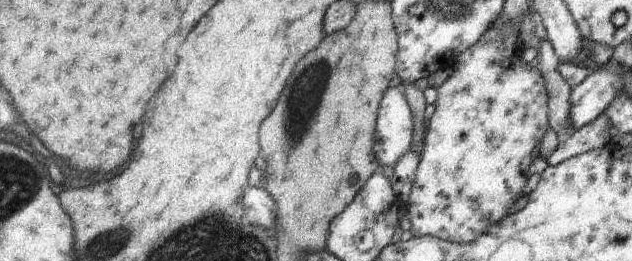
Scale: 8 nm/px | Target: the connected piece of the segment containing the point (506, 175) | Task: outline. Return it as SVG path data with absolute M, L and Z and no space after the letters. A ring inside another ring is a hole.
M501 16L497 17L489 29L481 36L481 39L470 45L459 55L457 63L452 69L449 78L437 89L437 100L434 102L435 111L429 120L425 139L423 139L423 153L417 166L415 174L415 183L411 189L411 195L407 203L407 212L411 220L411 233L414 237L436 237L452 244L471 245L479 235L487 231L489 225L495 225L509 215L509 210L513 203L523 197L523 187L529 177L527 173L533 163L536 152L539 148L545 132L550 128L548 118L548 99L547 90L545 89L545 80L538 68L533 68L524 60L520 59L523 50L523 42L519 34L513 31L513 25L509 21L503 21Z

